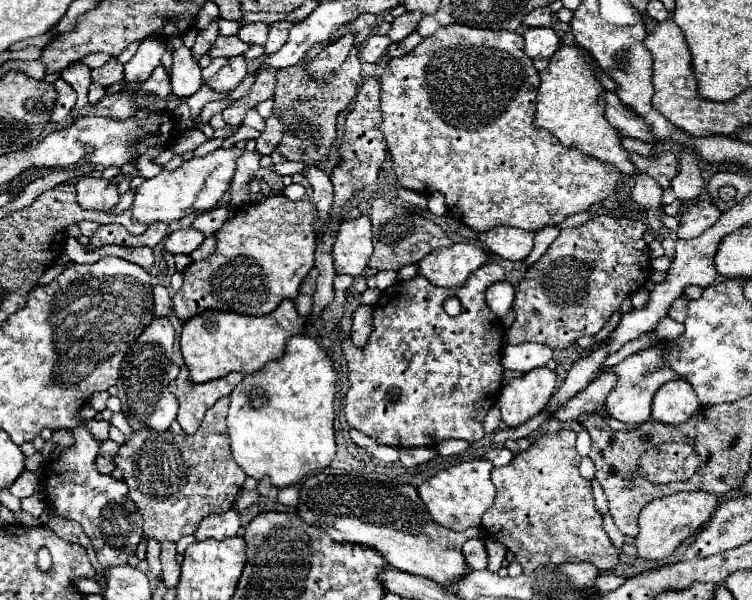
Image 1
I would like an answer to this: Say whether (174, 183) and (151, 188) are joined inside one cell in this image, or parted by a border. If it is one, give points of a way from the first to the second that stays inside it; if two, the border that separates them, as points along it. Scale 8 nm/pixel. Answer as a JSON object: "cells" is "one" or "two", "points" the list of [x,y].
{"cells":"one","points":[[164,190]]}

